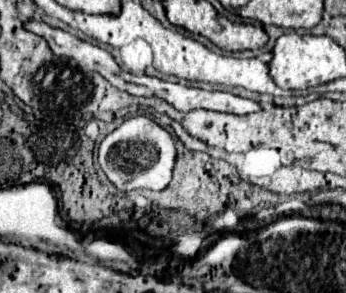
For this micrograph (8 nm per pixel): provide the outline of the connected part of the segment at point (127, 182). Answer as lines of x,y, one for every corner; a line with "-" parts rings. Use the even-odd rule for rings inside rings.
144,115
130,117
116,131
106,135
106,139
100,143
98,163
118,191
132,189
162,191
172,181
172,169
176,165
174,137

